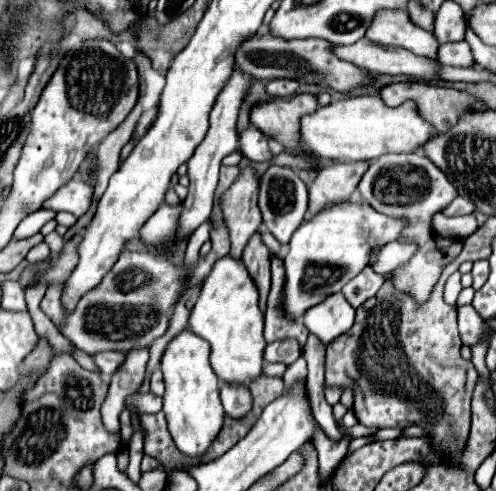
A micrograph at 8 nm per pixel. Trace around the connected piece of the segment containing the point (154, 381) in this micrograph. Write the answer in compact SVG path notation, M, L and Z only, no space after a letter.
M154 370L152 378L150 378L150 388L152 388L152 394L156 396L162 396L164 394L164 378L162 378L162 370Z

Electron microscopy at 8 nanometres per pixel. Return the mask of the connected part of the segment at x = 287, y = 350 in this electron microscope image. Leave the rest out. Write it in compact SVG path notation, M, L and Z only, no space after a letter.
M284 338L284 340L276 340L270 342L264 350L264 360L266 362L282 362L282 364L292 364L294 360L298 360L302 354L302 346L298 340L294 338Z

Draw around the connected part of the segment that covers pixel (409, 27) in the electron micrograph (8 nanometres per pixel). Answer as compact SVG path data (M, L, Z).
M406 10L378 12L378 16L374 16L374 20L370 22L370 28L366 30L366 38L370 38L376 44L400 46L418 56L436 58L436 38L430 32L414 26Z

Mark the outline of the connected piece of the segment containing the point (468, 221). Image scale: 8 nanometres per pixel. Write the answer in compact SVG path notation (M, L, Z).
M474 214L470 216L454 216L454 218L448 218L448 216L436 216L434 224L432 224L434 232L438 236L444 236L444 238L466 238L470 236L472 232L476 232L478 224L476 224L476 218Z

